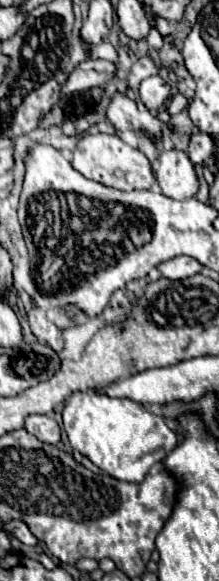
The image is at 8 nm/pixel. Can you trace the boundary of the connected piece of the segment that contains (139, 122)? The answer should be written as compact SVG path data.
M115 92L111 96L111 102L107 106L107 120L119 130L151 130L151 134L155 134L155 130L165 130L167 126L153 114L139 114L135 100L131 100L127 94L123 92Z

